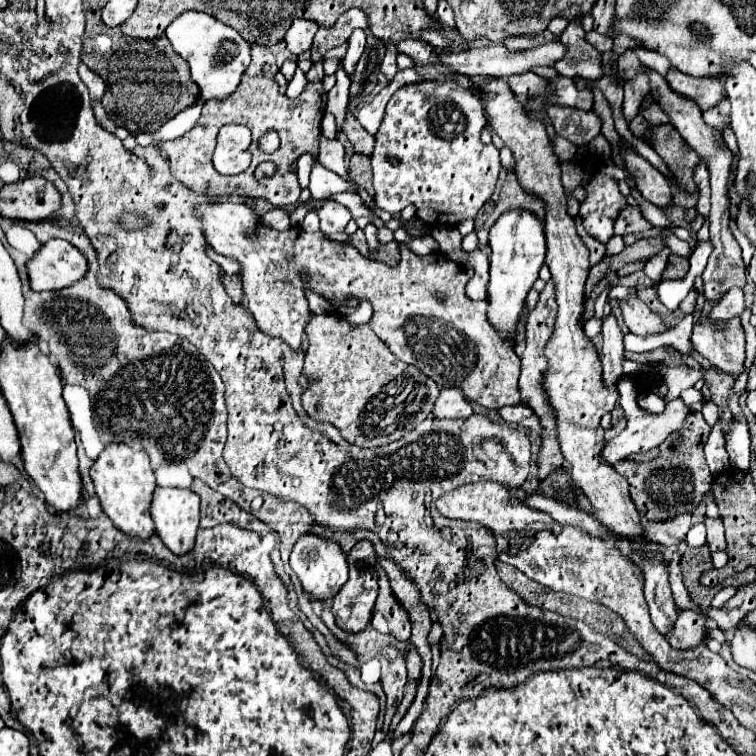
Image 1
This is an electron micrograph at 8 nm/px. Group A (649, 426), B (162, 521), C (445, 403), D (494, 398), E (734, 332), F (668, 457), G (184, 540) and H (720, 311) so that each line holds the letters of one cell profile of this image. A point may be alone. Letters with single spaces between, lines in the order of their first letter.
A
B G
C
D
E
F
H

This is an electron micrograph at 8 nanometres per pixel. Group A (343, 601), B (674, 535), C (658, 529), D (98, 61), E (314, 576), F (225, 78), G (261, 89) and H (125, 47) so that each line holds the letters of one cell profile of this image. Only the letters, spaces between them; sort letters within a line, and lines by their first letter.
A
B C
D H
E
F
G

